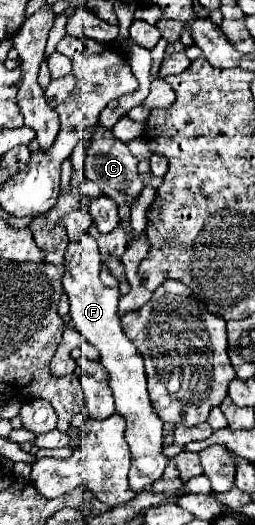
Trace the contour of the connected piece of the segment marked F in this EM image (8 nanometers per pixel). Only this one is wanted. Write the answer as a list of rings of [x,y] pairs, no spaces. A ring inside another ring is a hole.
[[[85,234],[79,242],[69,242],[65,252],[65,274],[63,274],[63,290],[69,296],[69,315],[75,328],[91,342],[99,354],[101,364],[109,372],[109,386],[115,396],[115,408],[127,420],[125,440],[131,448],[131,470],[129,470],[129,486],[135,492],[147,492],[155,480],[159,480],[169,462],[163,456],[163,422],[157,418],[151,408],[151,400],[147,394],[147,378],[143,368],[143,356],[137,352],[135,344],[121,332],[121,322],[117,314],[119,288],[107,288],[101,278],[101,260],[97,242]]]

